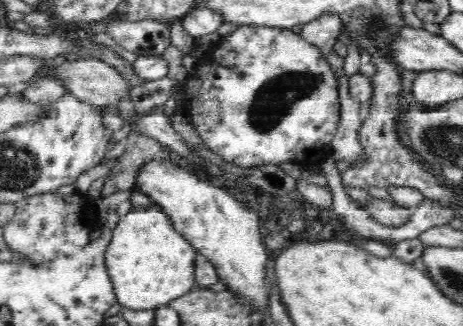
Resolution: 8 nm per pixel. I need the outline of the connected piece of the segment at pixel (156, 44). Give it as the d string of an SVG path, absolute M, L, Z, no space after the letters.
M112 16L105 33L137 57L162 55L171 45L169 24L158 20L129 21Z

